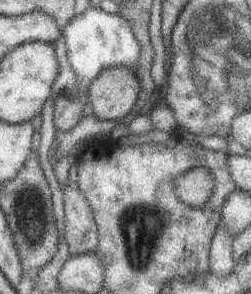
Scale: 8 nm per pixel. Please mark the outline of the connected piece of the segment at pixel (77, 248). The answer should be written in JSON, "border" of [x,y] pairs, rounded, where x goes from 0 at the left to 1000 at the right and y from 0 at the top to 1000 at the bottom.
{"border":[[[263,616],[255,636],[255,738],[239,806],[263,820],[283,871],[375,861],[390,830],[390,793],[355,694],[299,629],[271,633]]]}

